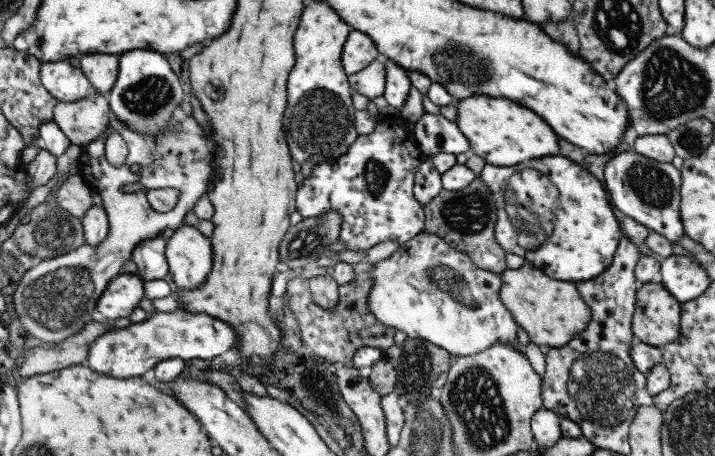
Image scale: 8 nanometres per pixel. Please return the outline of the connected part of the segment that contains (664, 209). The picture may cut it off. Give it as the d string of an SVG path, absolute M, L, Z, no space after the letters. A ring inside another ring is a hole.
M626 151L618 153L605 164L603 182L613 207L635 222L645 225L649 231L661 234L672 244L677 244L677 240L684 234L678 213L680 170L671 163L656 162L632 151Z

